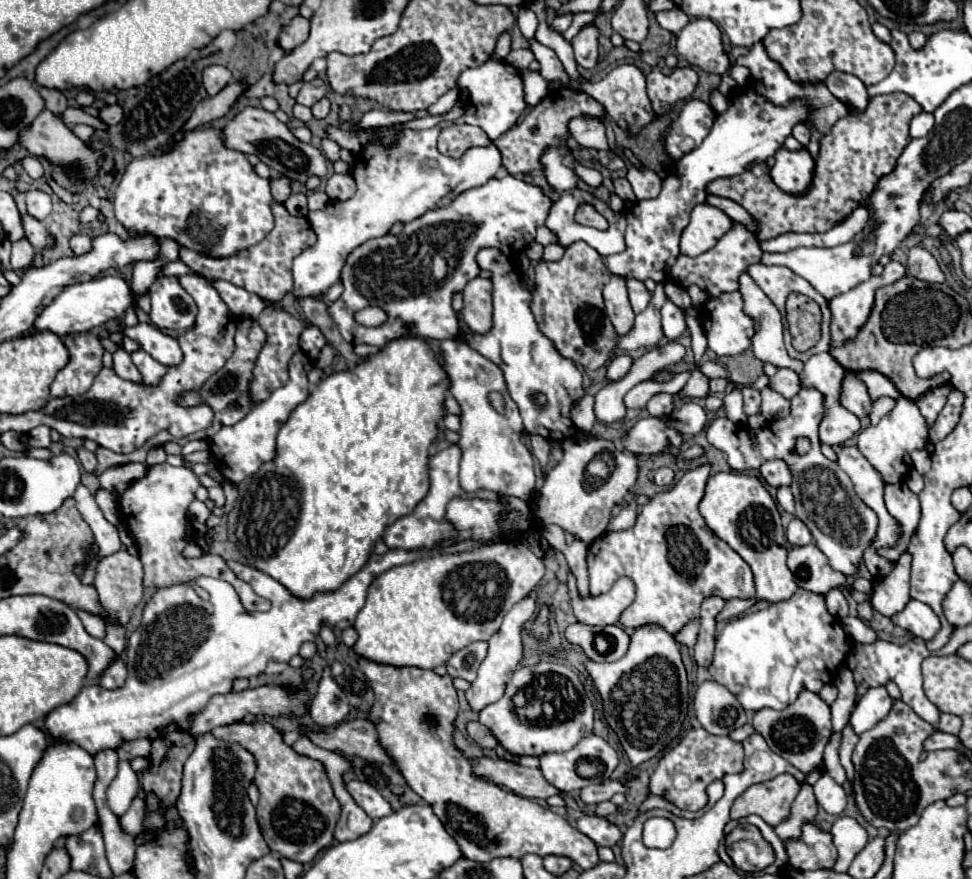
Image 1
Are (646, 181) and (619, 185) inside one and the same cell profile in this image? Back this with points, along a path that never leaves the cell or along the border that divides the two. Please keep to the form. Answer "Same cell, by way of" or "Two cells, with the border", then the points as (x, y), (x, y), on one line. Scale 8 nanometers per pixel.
Two cells, with the border (626, 177), (628, 179), (628, 182), (630, 182), (631, 187), (633, 188), (637, 201)

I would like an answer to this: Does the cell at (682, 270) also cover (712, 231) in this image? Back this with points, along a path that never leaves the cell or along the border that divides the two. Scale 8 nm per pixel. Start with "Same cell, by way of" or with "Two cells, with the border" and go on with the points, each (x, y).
Two cells, with the border (681, 255), (696, 257), (701, 256), (704, 252), (708, 252), (708, 250), (714, 248), (722, 236), (730, 232), (731, 225), (735, 223)

